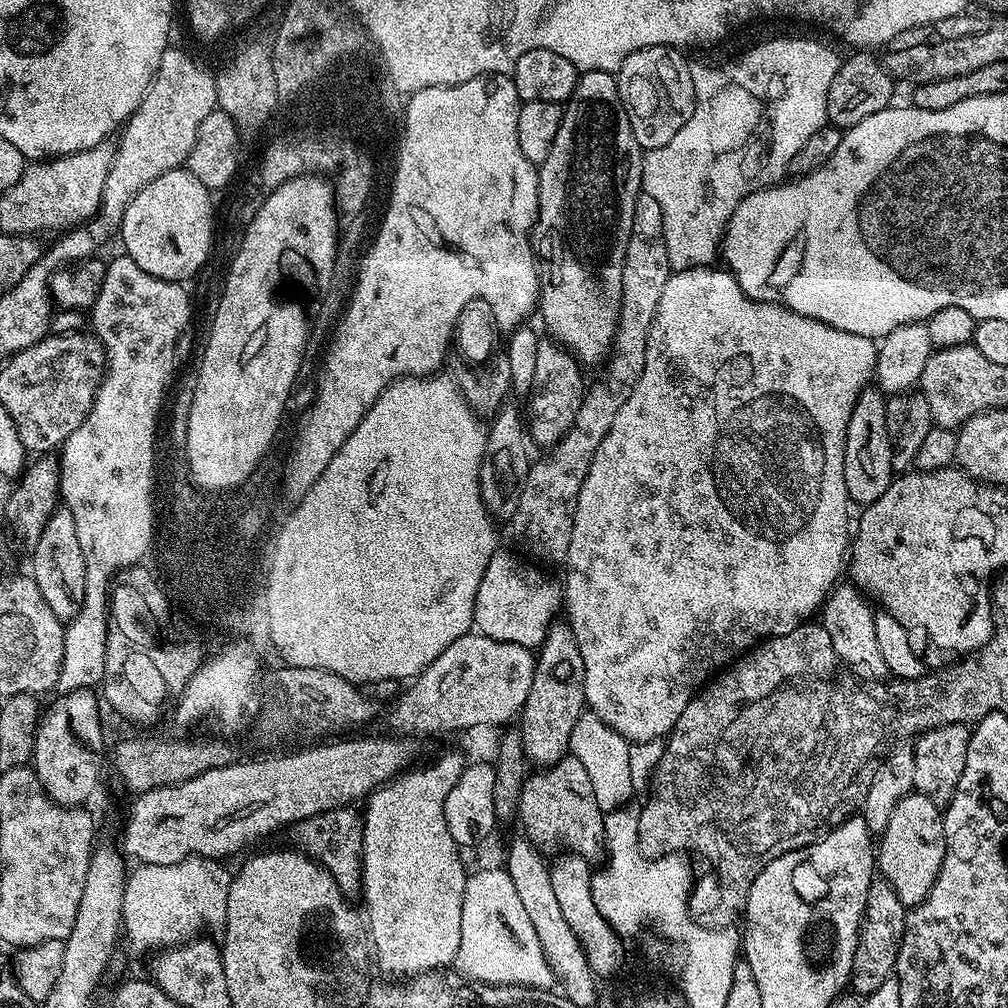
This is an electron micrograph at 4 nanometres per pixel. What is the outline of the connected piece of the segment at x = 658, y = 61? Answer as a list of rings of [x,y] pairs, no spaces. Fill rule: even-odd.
[[[666,45],[640,48],[615,73],[616,85],[624,103],[634,138],[641,149],[647,150],[666,146],[682,126],[694,114],[696,91],[688,69],[690,60],[681,49],[668,48]]]

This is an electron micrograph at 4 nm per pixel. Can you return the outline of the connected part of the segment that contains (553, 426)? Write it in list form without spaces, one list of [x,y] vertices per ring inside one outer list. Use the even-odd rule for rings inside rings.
[[[541,342],[538,346],[538,363],[534,369],[532,391],[526,397],[526,432],[534,445],[541,444],[544,450],[551,449],[573,429],[573,424],[586,391],[581,365],[567,348],[555,342]]]

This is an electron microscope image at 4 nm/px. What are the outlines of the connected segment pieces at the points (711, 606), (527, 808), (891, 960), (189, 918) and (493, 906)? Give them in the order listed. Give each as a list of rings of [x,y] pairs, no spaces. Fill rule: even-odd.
[[[705,266],[703,268],[681,268],[673,271],[666,286],[663,287],[662,298],[658,301],[657,313],[654,314],[653,324],[649,334],[652,335],[652,348],[646,346],[645,369],[642,370],[641,378],[644,384],[640,388],[634,386],[633,392],[626,399],[625,404],[618,410],[614,417],[613,425],[609,432],[602,438],[597,452],[593,454],[589,472],[585,481],[582,482],[578,492],[576,513],[573,515],[573,537],[570,539],[569,552],[566,557],[568,573],[562,579],[562,604],[568,608],[566,623],[574,630],[574,638],[578,642],[578,650],[582,653],[582,666],[586,670],[586,682],[584,683],[584,698],[587,707],[606,726],[610,726],[618,734],[622,734],[629,742],[656,742],[667,737],[687,704],[691,702],[698,690],[704,688],[706,681],[713,674],[719,673],[725,666],[732,664],[749,649],[753,649],[761,641],[769,640],[774,636],[789,634],[800,624],[811,621],[812,616],[824,607],[824,599],[828,593],[836,587],[841,579],[840,567],[845,567],[846,553],[850,548],[850,524],[848,528],[848,508],[850,501],[846,490],[846,478],[842,474],[844,467],[844,443],[846,442],[846,426],[850,422],[850,414],[854,410],[854,402],[858,400],[858,394],[869,385],[876,375],[876,349],[877,341],[871,336],[862,334],[850,334],[846,330],[831,328],[826,322],[818,322],[814,318],[806,318],[794,310],[784,307],[777,302],[766,304],[762,300],[751,300],[738,286],[738,282],[732,277],[731,272],[723,267]]]
[[[566,755],[548,768],[533,771],[522,786],[516,811],[518,824],[524,827],[521,828],[523,835],[541,850],[556,848],[577,852],[589,862],[596,862],[600,855],[599,860],[605,855],[605,812],[598,806],[598,798],[594,798],[590,774],[586,774],[576,756]]]
[[[883,878],[873,879],[866,894],[864,920],[860,923],[860,941],[854,954],[854,966],[850,981],[851,991],[865,998],[878,990],[896,971],[896,955],[900,949],[900,939],[904,933],[904,903],[894,894],[894,886]]]
[[[188,856],[187,859],[170,866],[154,866],[153,864],[137,863],[129,871],[126,882],[126,894],[122,902],[122,925],[126,944],[136,952],[155,953],[157,950],[183,944],[201,935],[207,924],[223,925],[228,905],[228,887],[232,885],[233,873],[223,868],[221,861],[206,856]]]
[[[503,867],[471,873],[462,898],[462,938],[454,961],[469,981],[478,984],[525,984],[527,988],[553,987],[552,971],[526,915],[518,890]]]

